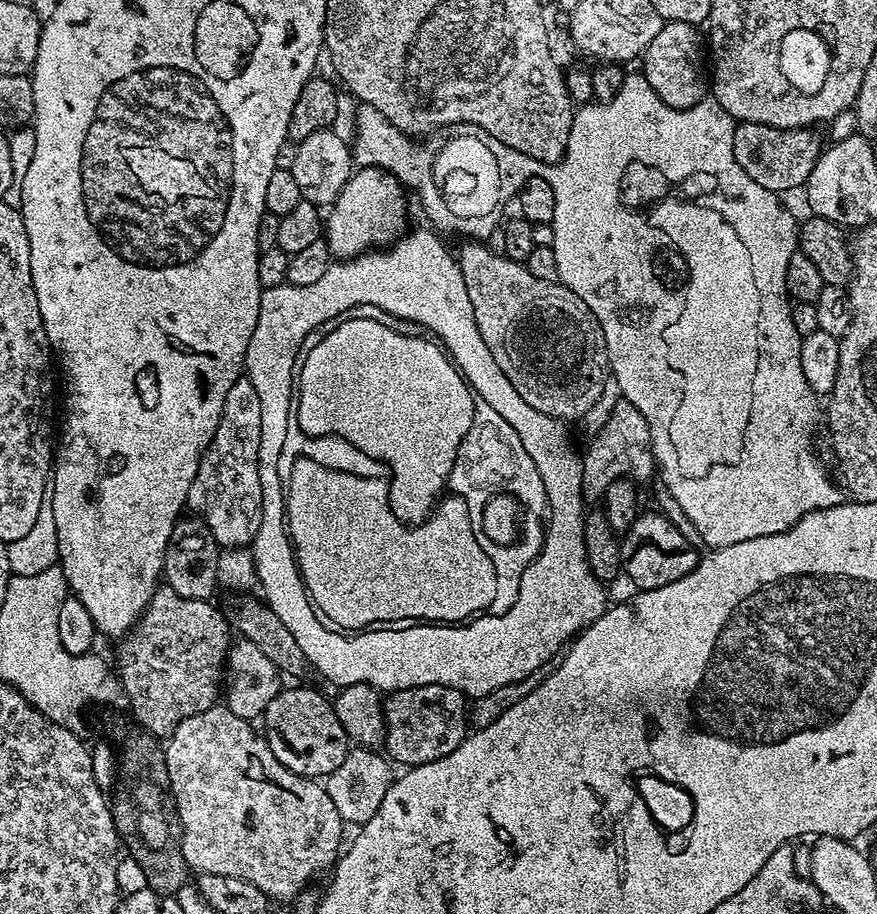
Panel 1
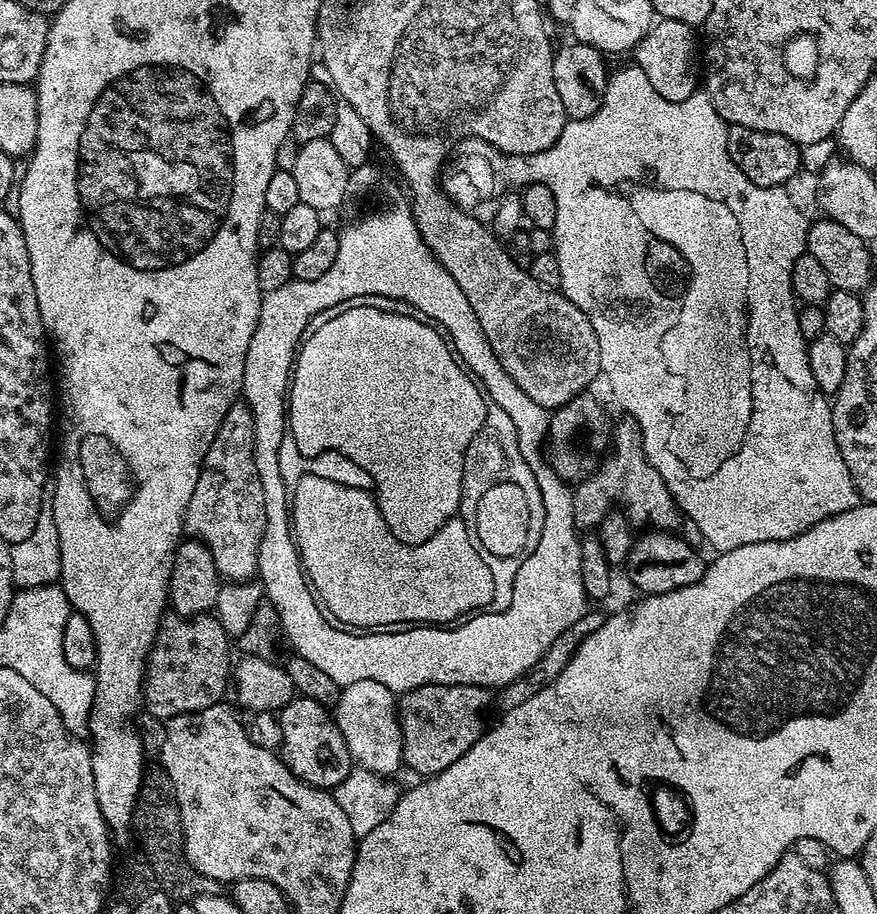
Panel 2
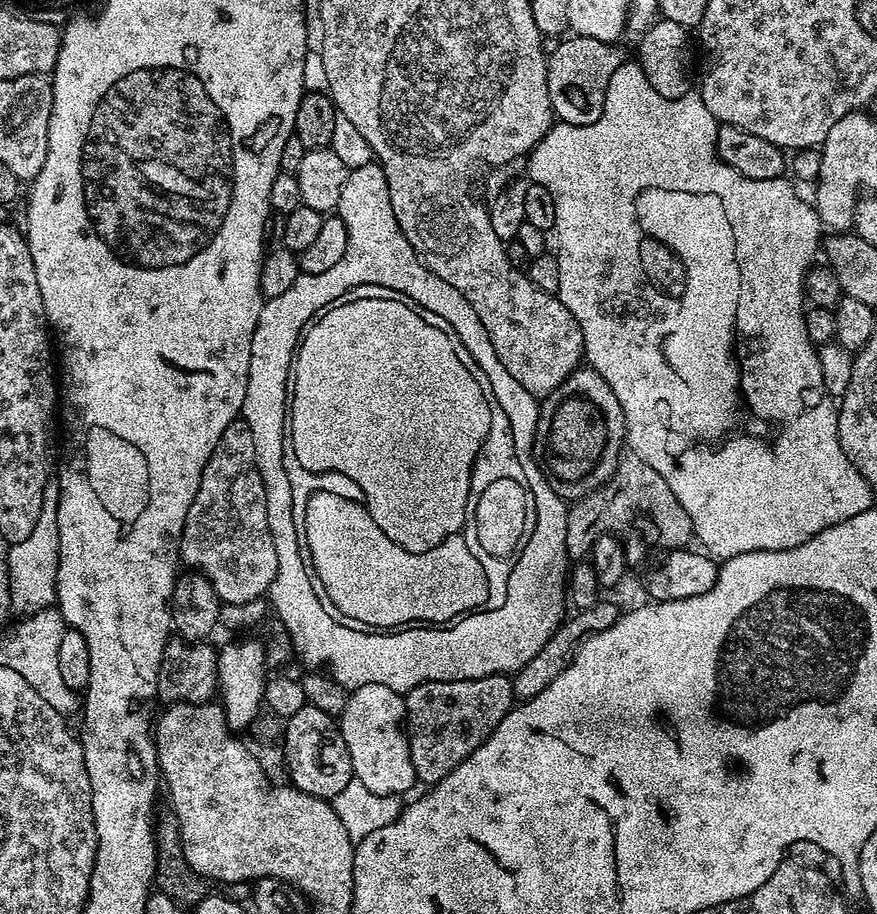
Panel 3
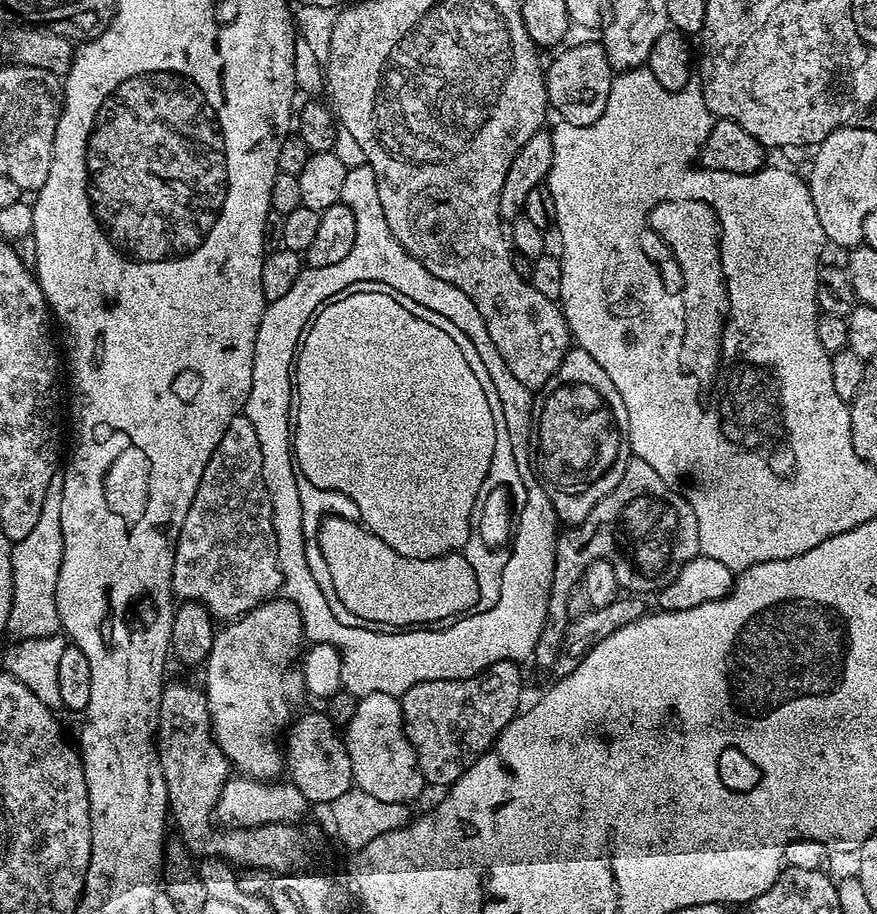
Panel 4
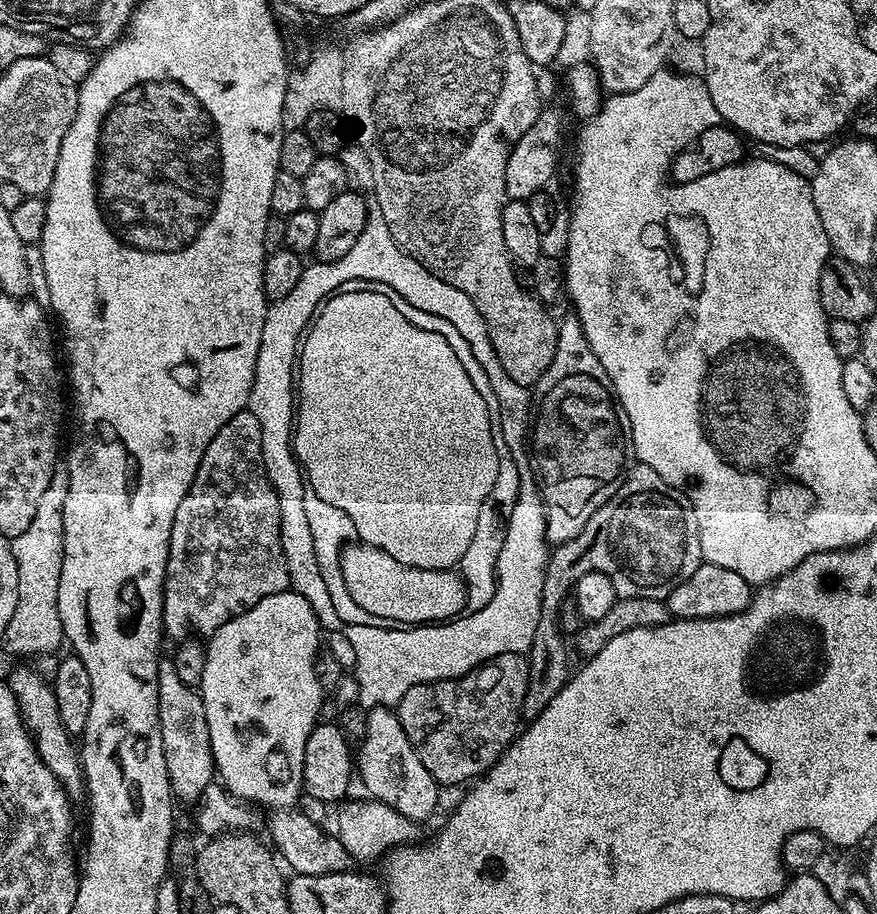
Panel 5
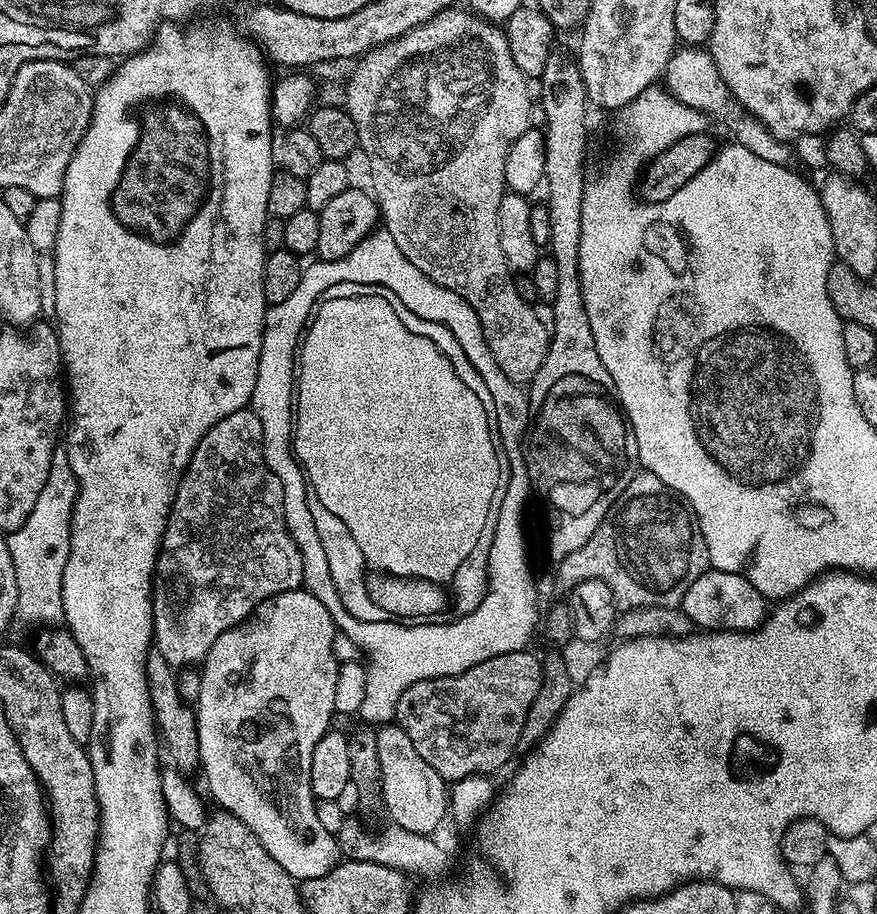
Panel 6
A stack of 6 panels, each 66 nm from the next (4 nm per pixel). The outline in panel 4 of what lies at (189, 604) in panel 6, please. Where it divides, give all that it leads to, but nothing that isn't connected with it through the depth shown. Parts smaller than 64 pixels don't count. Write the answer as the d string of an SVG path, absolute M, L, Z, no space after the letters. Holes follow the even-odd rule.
M241 414L230 422L230 426L226 426L222 442L218 442L210 454L210 462L206 462L206 470L202 470L202 482L198 482L198 490L190 502L190 510L176 543L172 595L180 602L200 604L217 621L231 622L238 616L245 616L265 600L273 599L281 591L283 583L272 521L272 503L262 474L262 450L250 418Z

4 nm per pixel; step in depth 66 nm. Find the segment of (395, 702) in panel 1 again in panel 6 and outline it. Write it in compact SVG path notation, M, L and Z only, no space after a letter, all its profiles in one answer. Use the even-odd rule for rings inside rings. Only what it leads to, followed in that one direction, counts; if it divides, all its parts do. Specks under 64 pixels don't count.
M532 650L498 654L470 670L450 677L426 678L414 682L398 698L395 723L406 732L423 761L436 770L446 782L457 782L467 776L493 774L520 748L522 726L530 712L530 702L538 698L544 680L541 657Z

